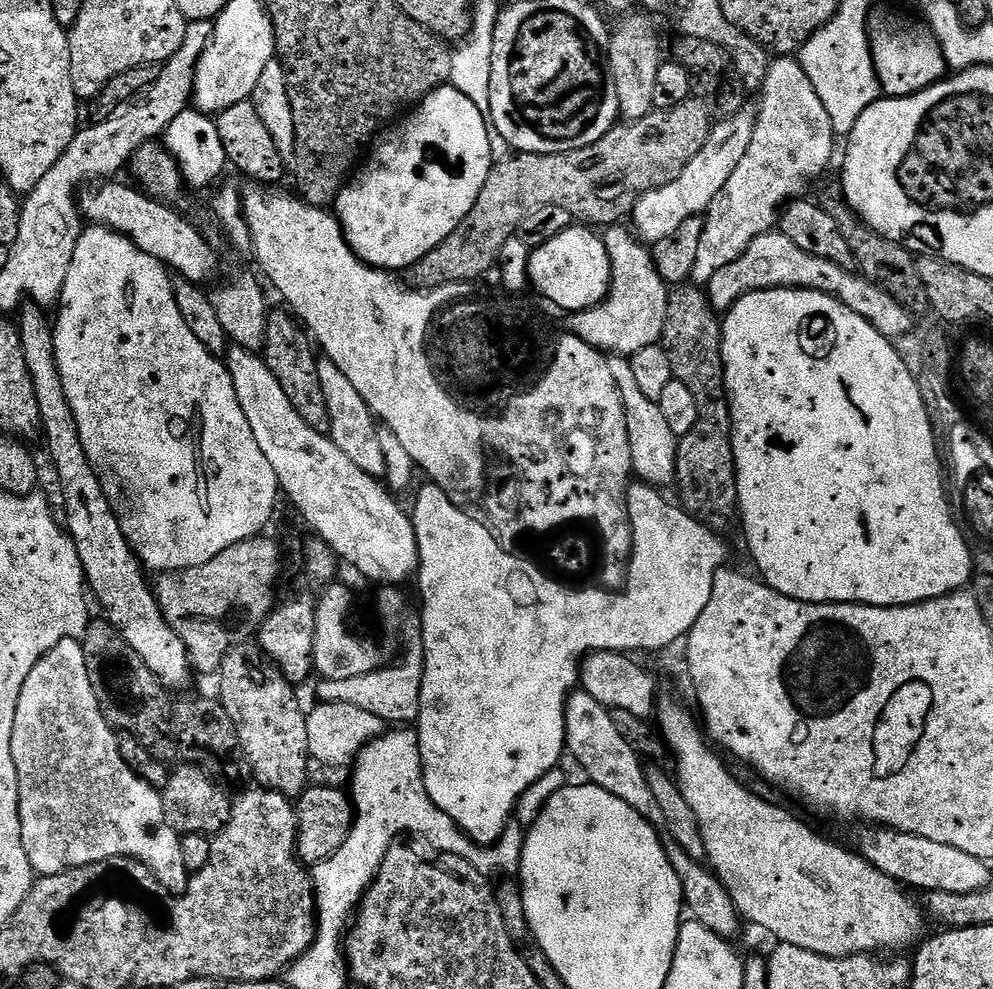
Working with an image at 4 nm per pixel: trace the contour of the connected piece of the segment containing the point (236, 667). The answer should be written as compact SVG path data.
M237 643L230 649L226 658L220 664L218 673L220 679L220 693L218 699L223 704L226 714L236 723L238 738L240 739L239 751L248 755L248 764L256 775L255 783L261 788L268 788L271 792L281 792L289 798L299 798L309 787L308 764L308 735L306 734L306 722L308 721L305 709L300 709L296 701L297 689L281 674L275 664L264 654L264 649L259 643Z

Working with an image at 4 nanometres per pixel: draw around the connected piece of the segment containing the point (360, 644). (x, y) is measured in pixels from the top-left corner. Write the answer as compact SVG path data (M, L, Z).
M332 582L327 585L324 593L319 593L316 602L316 625L314 626L314 658L312 666L315 675L320 680L345 681L346 678L355 678L358 675L370 674L385 667L384 648L372 636L359 636L352 632L352 592L341 582Z

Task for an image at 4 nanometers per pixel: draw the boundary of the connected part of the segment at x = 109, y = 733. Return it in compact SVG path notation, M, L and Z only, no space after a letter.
M80 640L58 642L30 670L30 678L26 678L22 694L18 694L12 753L18 770L22 846L26 846L26 858L30 858L37 877L102 862L107 856L129 856L145 864L165 892L177 898L187 892L190 873L182 859L181 833L164 816L163 795L126 766L117 733L100 708L94 686L90 686Z

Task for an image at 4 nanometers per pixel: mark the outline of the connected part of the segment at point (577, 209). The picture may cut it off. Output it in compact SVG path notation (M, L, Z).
M690 98L682 102L682 106L674 106L667 110L654 110L646 118L638 118L617 123L598 142L590 146L575 148L569 152L554 154L534 154L533 152L516 152L497 159L486 178L486 186L482 186L482 194L478 194L478 202L458 222L458 226L426 258L422 258L407 269L406 280L411 287L441 288L447 284L467 284L479 281L488 271L497 267L502 246L522 226L522 222L534 210L542 206L562 206L562 210L570 210L573 221L584 226L616 226L620 220L629 215L632 207L650 190L658 190L670 182L674 182L690 166L690 162L706 146L706 138L712 133L714 120L710 109L703 100Z

